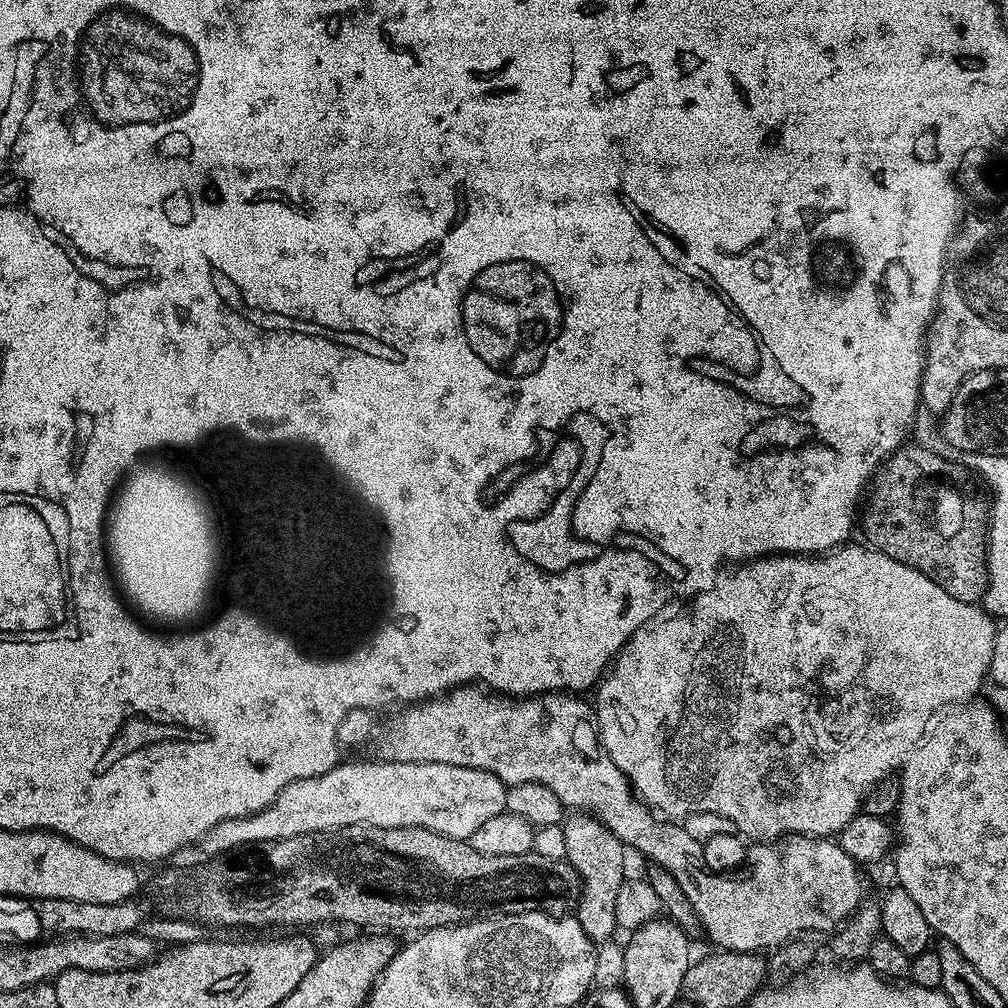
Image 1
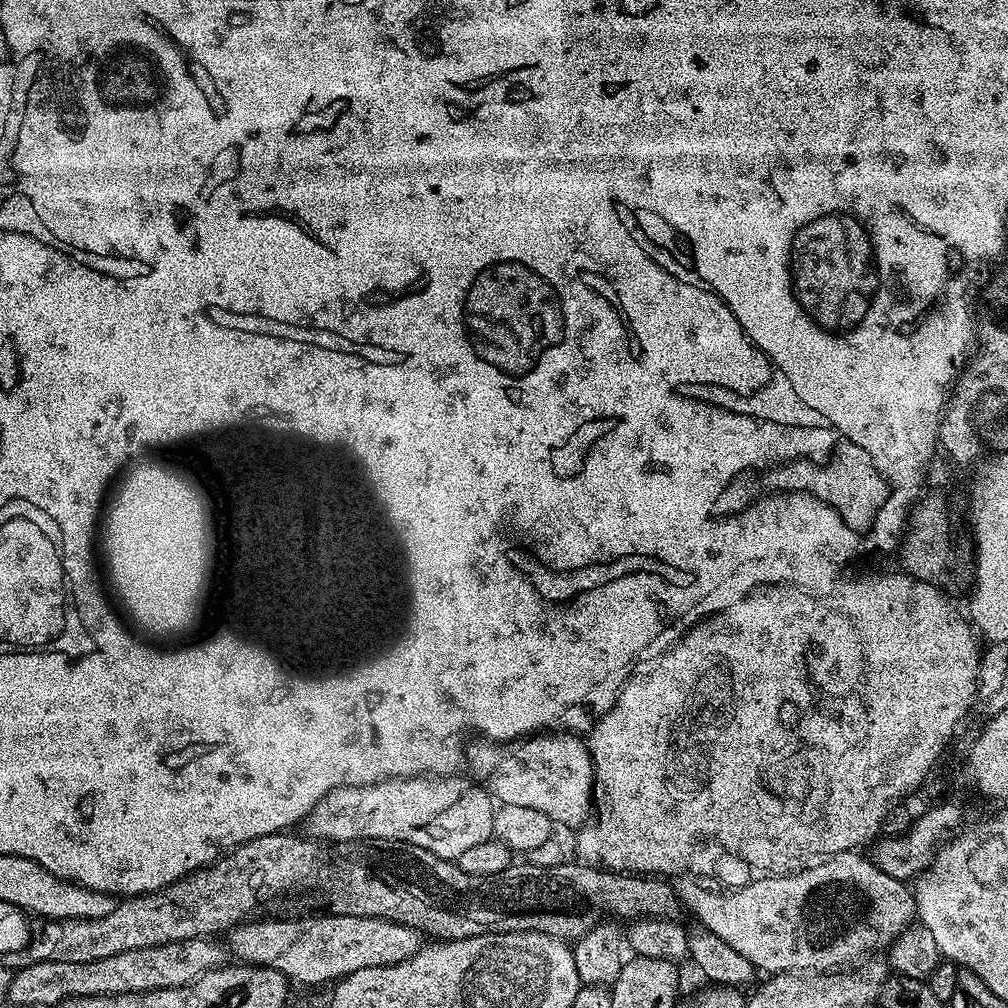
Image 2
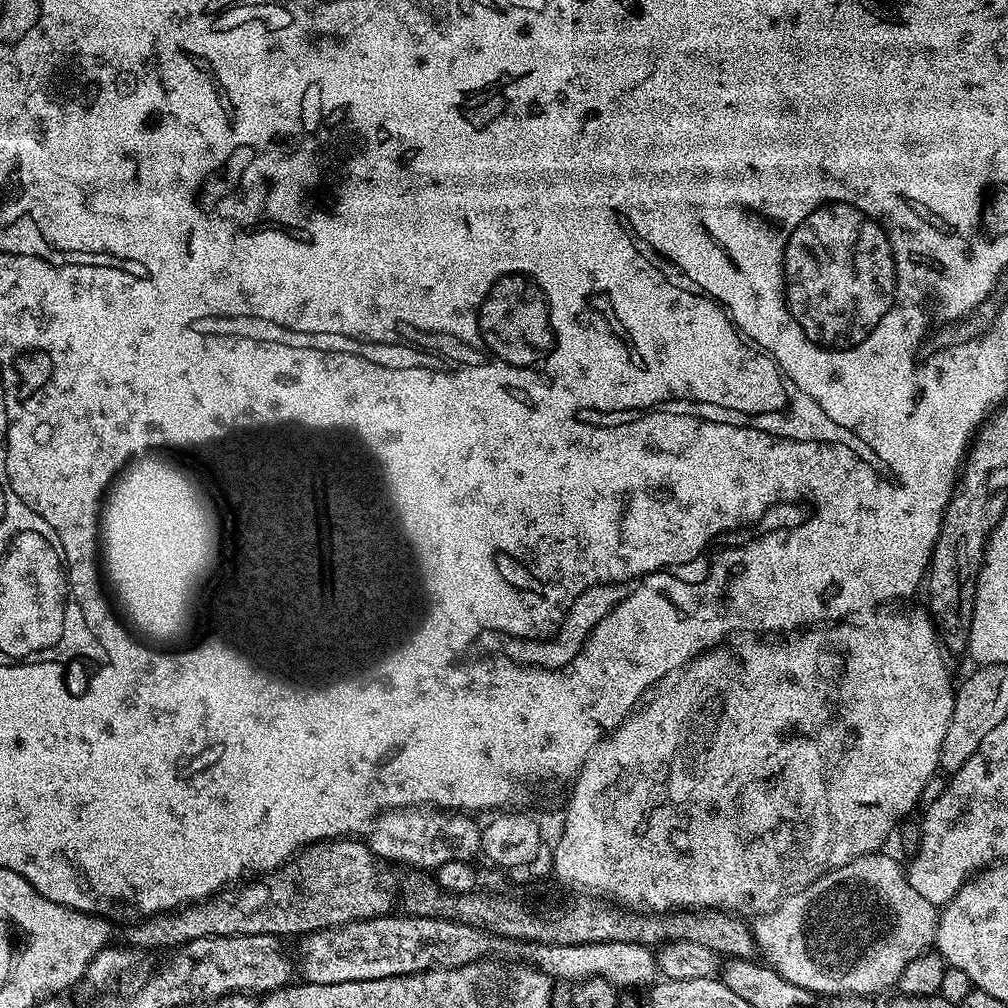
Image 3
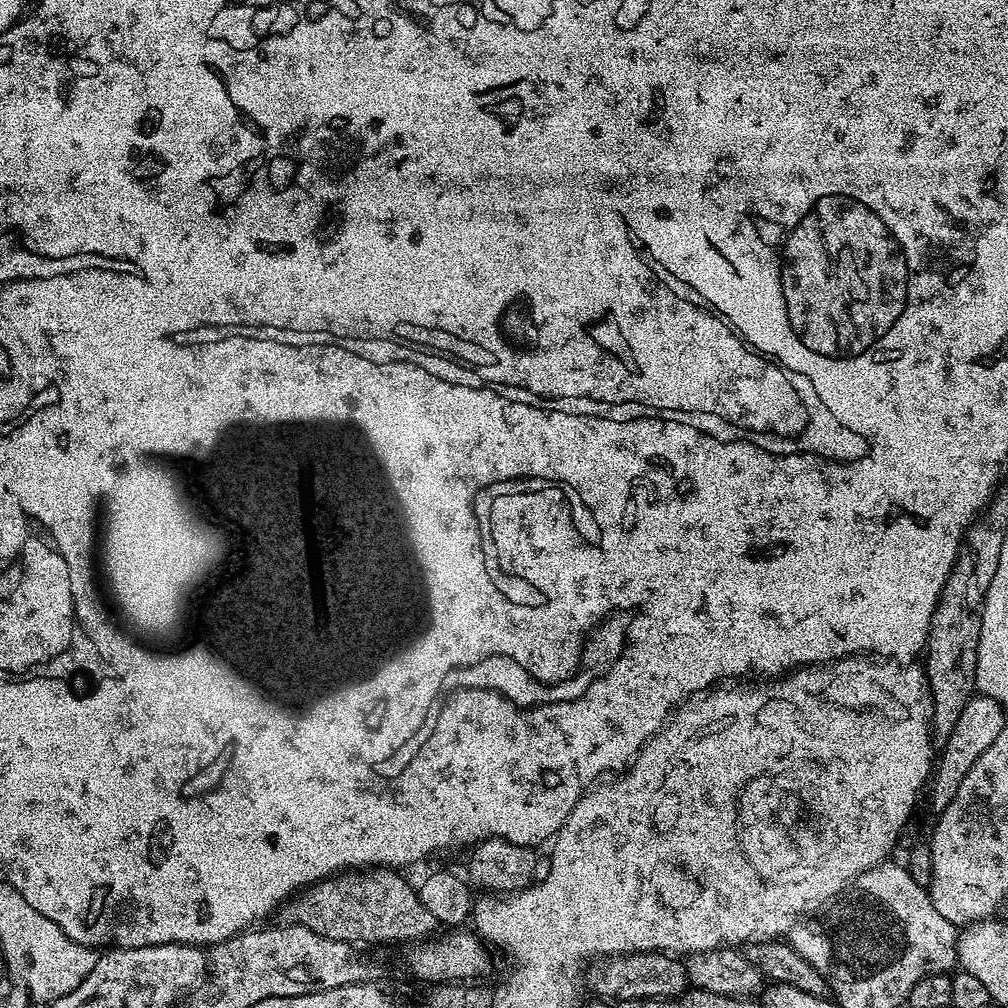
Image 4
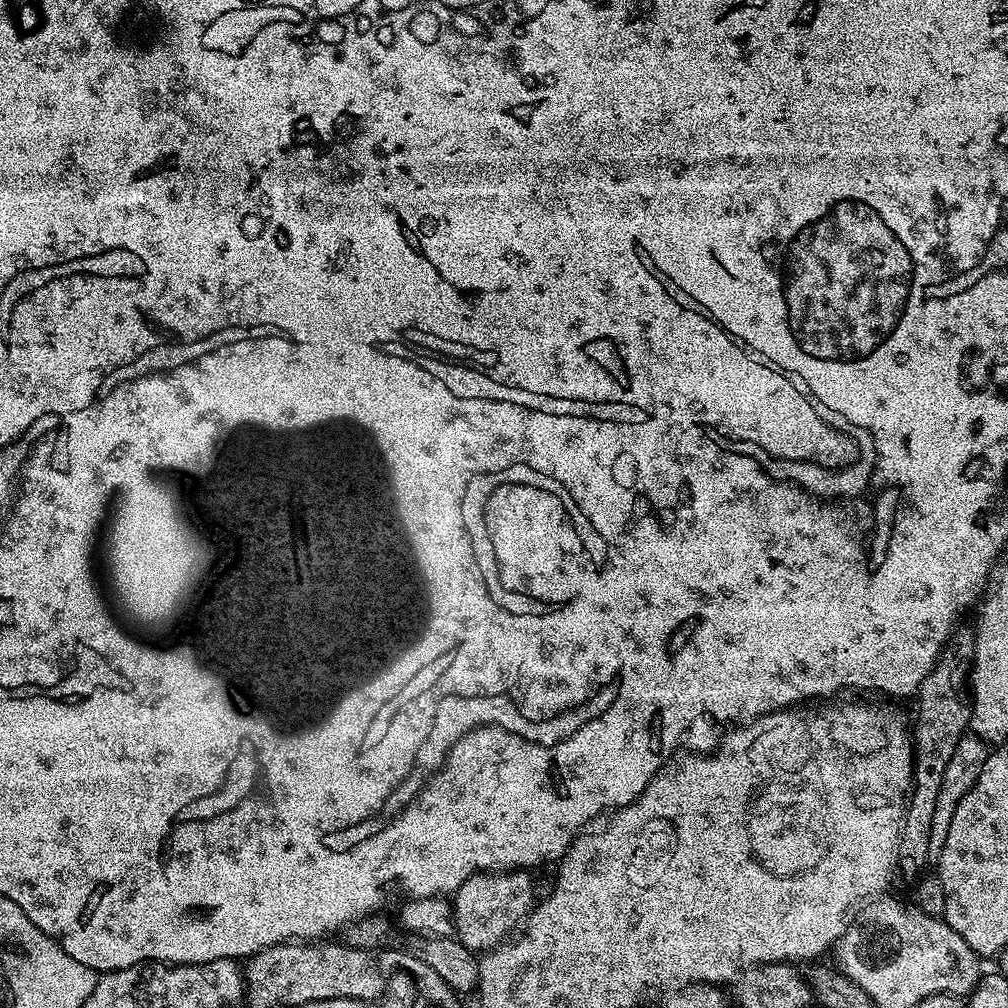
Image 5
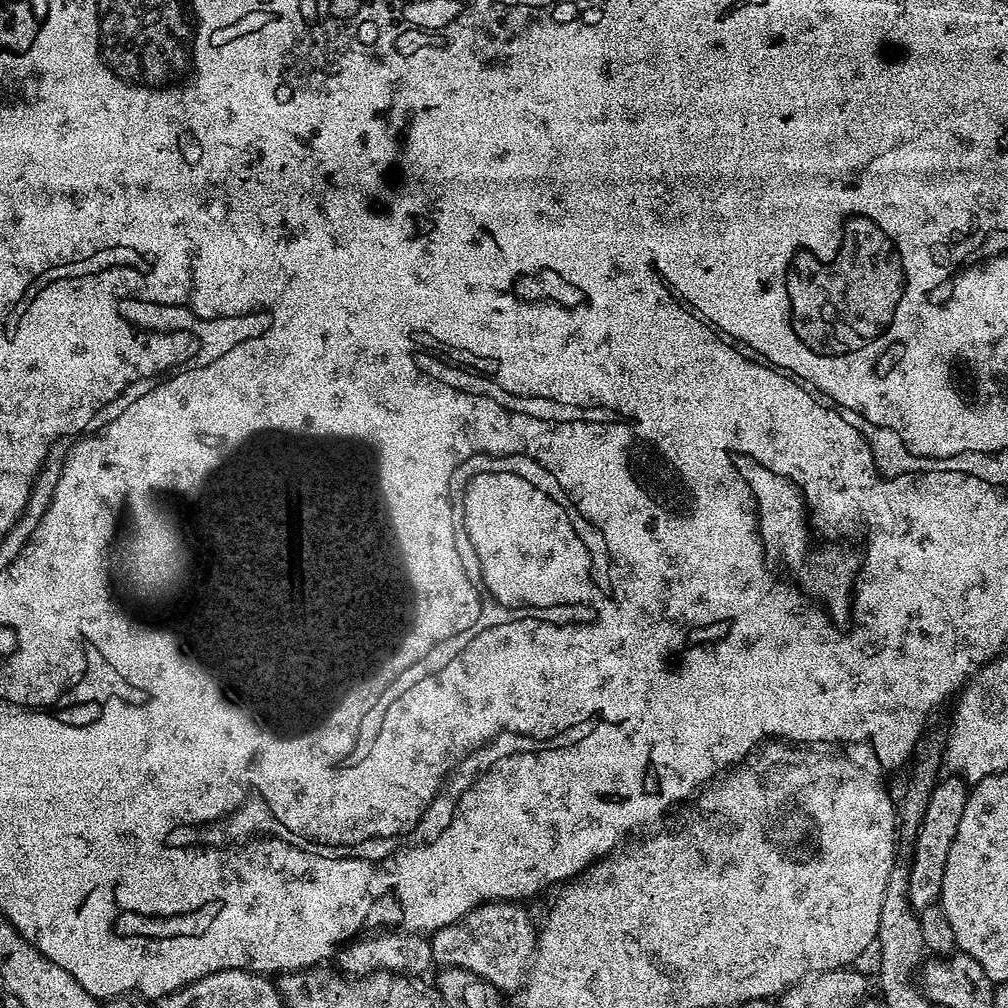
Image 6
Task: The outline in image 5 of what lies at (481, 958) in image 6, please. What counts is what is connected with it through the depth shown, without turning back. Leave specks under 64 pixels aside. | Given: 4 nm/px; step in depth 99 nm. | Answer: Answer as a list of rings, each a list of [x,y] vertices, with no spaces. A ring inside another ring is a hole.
[[[513,870],[478,872],[466,878],[466,882],[450,900],[455,939],[462,941],[471,952],[477,954],[495,950],[505,943],[525,923],[534,907],[532,880],[528,876],[531,875],[527,871]]]

